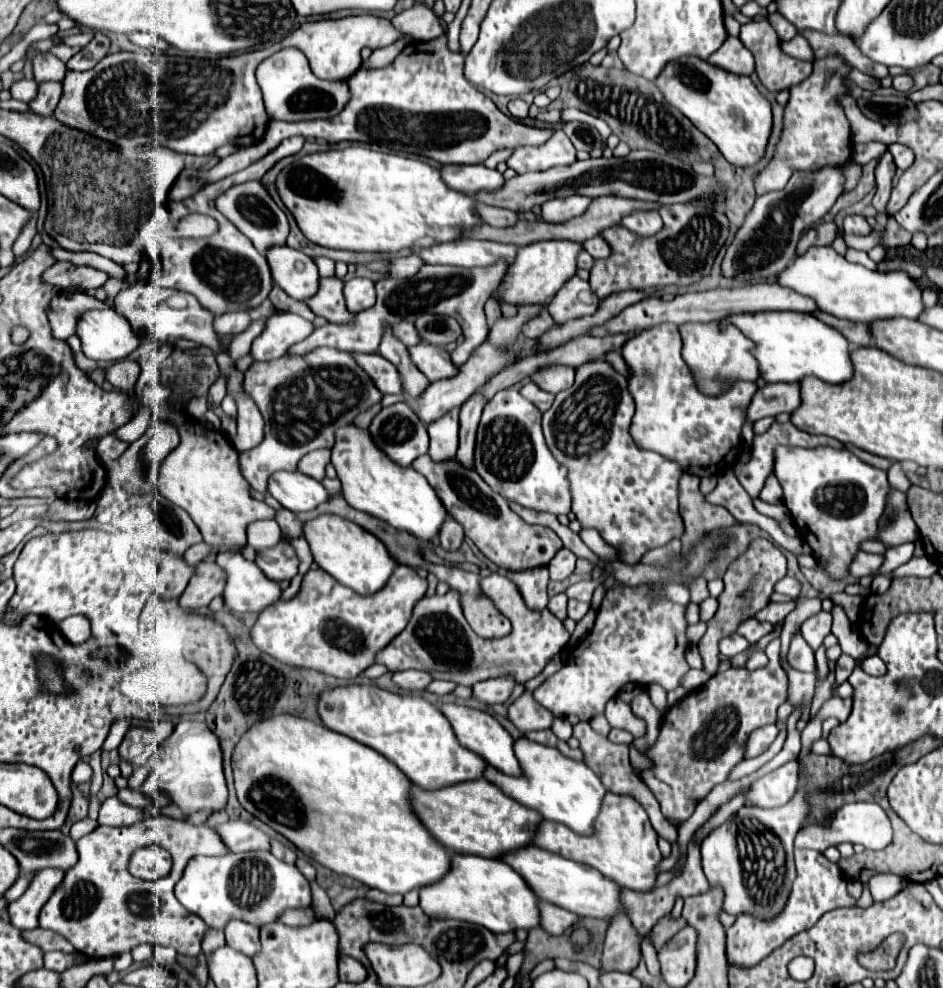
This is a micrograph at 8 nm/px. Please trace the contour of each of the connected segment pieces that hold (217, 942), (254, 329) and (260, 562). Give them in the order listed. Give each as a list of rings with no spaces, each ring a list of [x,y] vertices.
[[[209,929],[207,931],[207,937],[203,939],[203,955],[209,957],[215,949],[219,947],[225,947],[225,937],[223,937],[223,931],[217,931],[217,929]]]
[[[255,321],[247,331],[243,331],[243,333],[237,335],[237,337],[233,337],[233,341],[231,341],[231,345],[229,345],[229,349],[231,349],[229,355],[231,355],[233,361],[237,361],[239,357],[243,357],[243,355],[249,353],[253,339],[263,331],[263,325],[265,325],[265,321]]]
[[[281,539],[275,547],[257,553],[257,567],[273,581],[291,581],[297,575],[299,559],[293,547]]]

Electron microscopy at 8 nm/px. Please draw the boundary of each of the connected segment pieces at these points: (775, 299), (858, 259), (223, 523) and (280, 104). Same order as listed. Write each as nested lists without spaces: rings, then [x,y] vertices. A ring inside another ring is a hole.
[[[755,283],[755,285],[747,285],[747,287],[735,287],[735,289],[711,289],[711,291],[701,291],[701,293],[685,293],[685,295],[677,295],[673,301],[663,301],[659,297],[649,297],[645,301],[639,301],[627,309],[623,309],[619,315],[615,315],[613,319],[609,319],[605,325],[595,327],[591,331],[591,335],[597,337],[605,337],[605,335],[615,335],[615,333],[623,333],[623,335],[635,335],[639,331],[651,329],[655,325],[661,323],[689,323],[689,321],[697,321],[697,323],[711,323],[717,321],[729,313],[755,313],[755,311],[803,311],[803,313],[811,313],[815,311],[815,303],[809,297],[803,297],[787,287],[781,287],[777,283]]]
[[[847,249],[845,259],[847,259],[847,261],[851,261],[851,263],[859,263],[859,265],[863,265],[863,267],[867,267],[867,269],[877,269],[877,265],[875,265],[875,263],[869,259],[869,255],[867,255],[865,251]]]
[[[147,385],[137,393],[137,401],[151,409],[153,423],[167,421],[179,431],[181,443],[167,455],[159,471],[159,491],[183,507],[203,533],[205,543],[225,545],[225,547],[245,547],[247,545],[247,525],[259,519],[273,519],[275,509],[267,503],[251,497],[251,485],[241,475],[239,453],[231,439],[221,429],[205,427],[201,433],[193,433],[187,427],[187,417],[179,415],[171,405],[171,389],[167,385]]]
[[[293,47],[281,49],[257,67],[257,82],[263,91],[263,100],[269,119],[279,121],[311,121],[331,119],[343,111],[351,99],[347,81],[323,81],[313,75],[305,55]]]

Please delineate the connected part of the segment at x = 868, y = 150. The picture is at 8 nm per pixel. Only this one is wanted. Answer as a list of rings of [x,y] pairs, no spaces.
[[[875,141],[873,143],[855,143],[855,147],[853,147],[853,159],[857,159],[857,163],[865,165],[871,159],[879,157],[885,149],[887,149],[887,145],[875,143]]]

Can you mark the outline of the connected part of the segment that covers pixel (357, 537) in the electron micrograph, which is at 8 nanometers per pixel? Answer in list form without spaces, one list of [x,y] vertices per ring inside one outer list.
[[[319,515],[317,519],[305,521],[303,537],[309,543],[313,561],[323,571],[333,575],[341,585],[351,587],[361,595],[371,595],[371,593],[377,593],[381,587],[385,587],[385,583],[389,581],[389,575],[397,567],[395,559],[389,555],[385,545],[375,535],[359,527],[357,523],[345,521],[343,517],[337,517],[337,515]]]

